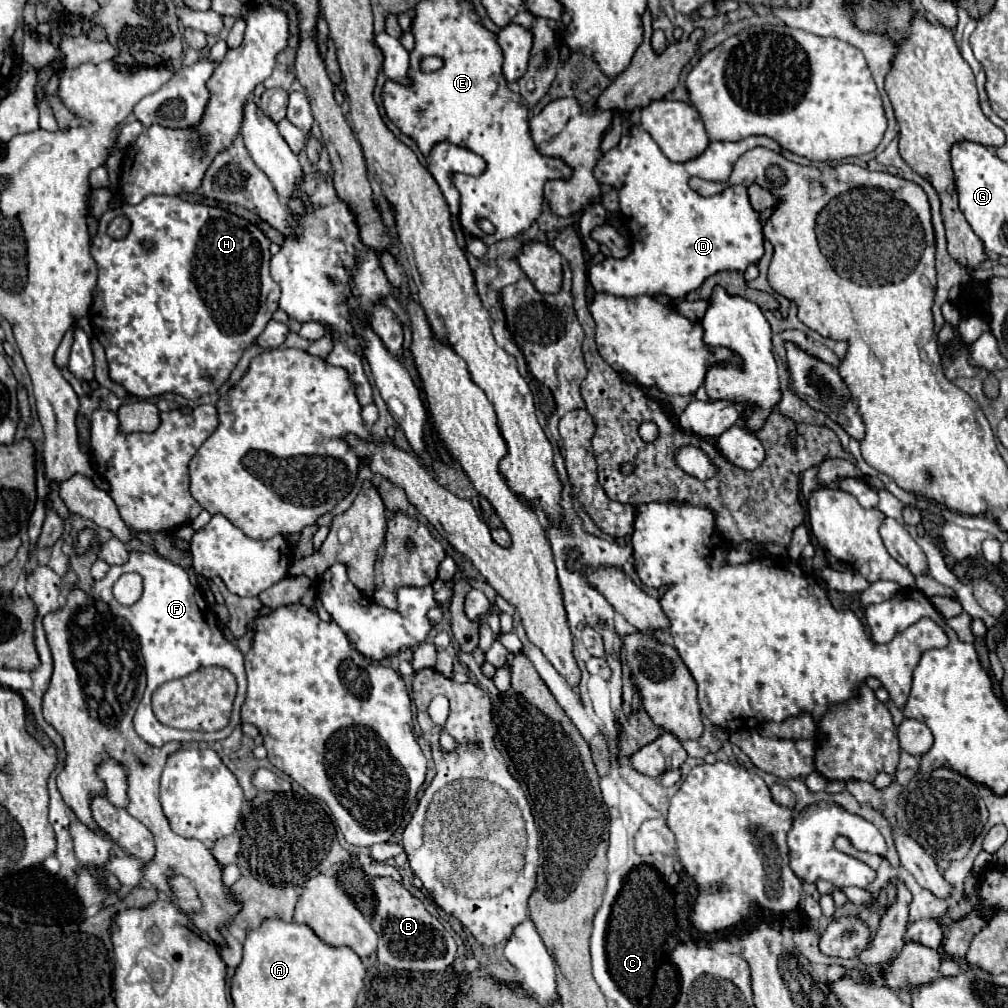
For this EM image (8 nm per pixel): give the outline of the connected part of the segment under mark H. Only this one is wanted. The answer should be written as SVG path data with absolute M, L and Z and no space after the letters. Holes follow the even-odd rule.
M149 195L137 205L121 205L119 209L107 211L99 219L99 231L97 231L97 235L93 239L93 247L91 247L91 253L97 263L97 271L99 271L99 279L97 279L97 287L93 291L93 303L91 303L91 321L93 321L95 337L105 347L111 381L123 385L129 395L139 397L139 399L159 397L165 393L177 393L185 399L197 399L205 393L217 393L221 389L221 385L229 379L229 375L231 375L233 367L237 365L237 361L241 359L243 351L251 343L255 343L255 339L263 333L265 325L269 323L273 311L279 307L281 289L269 275L269 261L271 261L269 245L271 245L271 241L261 233L261 229L257 225L245 221L243 217L237 217L221 207L191 203L177 195ZM117 215L127 215L131 219L131 233L119 241L111 239L107 235L107 225ZM145 237L151 237L151 249L145 247Z

